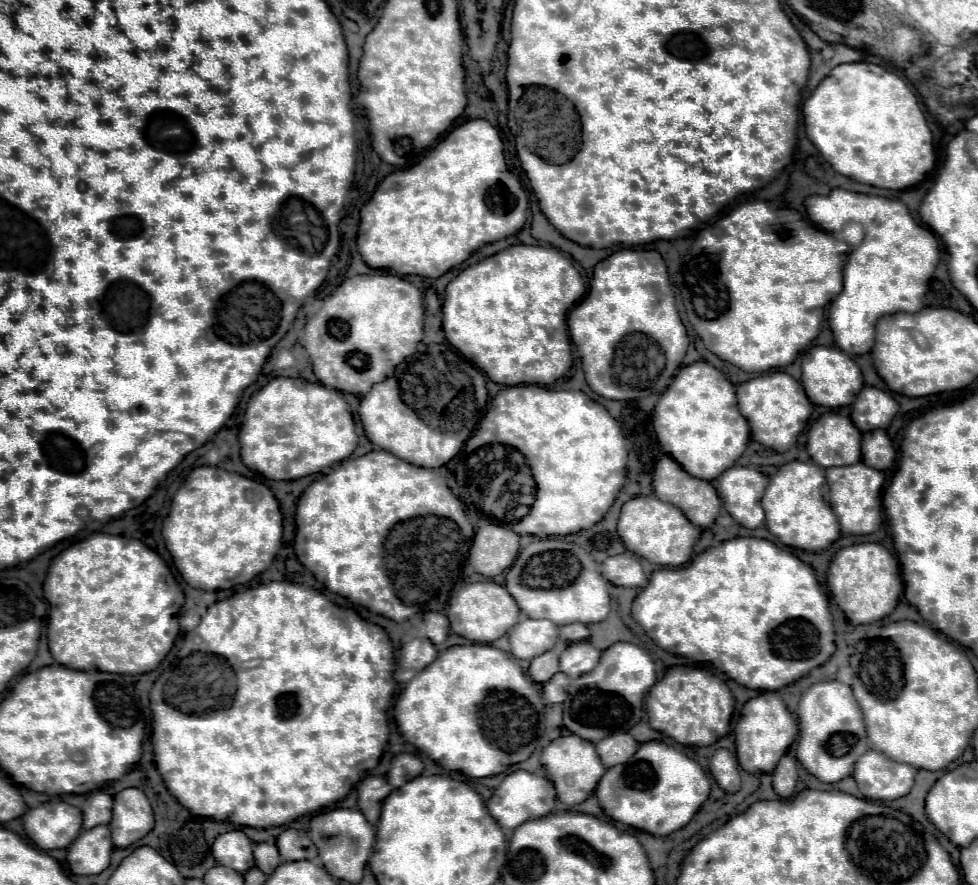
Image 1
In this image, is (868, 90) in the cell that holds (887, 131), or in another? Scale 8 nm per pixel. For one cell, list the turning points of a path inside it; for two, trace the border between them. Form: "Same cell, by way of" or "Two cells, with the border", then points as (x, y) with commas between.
Same cell, by way of (868, 116)

